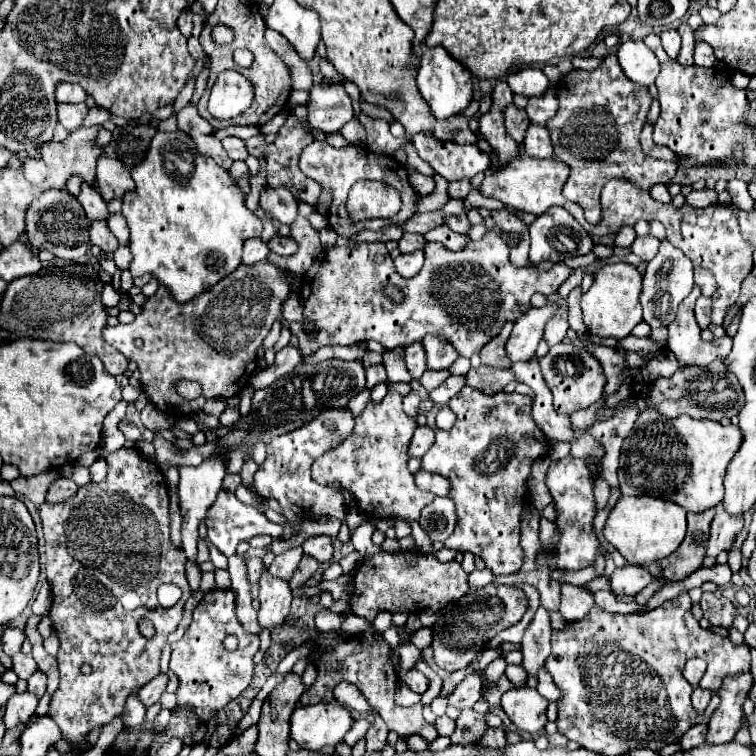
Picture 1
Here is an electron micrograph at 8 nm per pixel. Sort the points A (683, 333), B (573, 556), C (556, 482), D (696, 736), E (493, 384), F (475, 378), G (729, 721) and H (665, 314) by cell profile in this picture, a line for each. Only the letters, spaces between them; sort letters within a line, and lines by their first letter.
A
B C
D
E F
G
H

